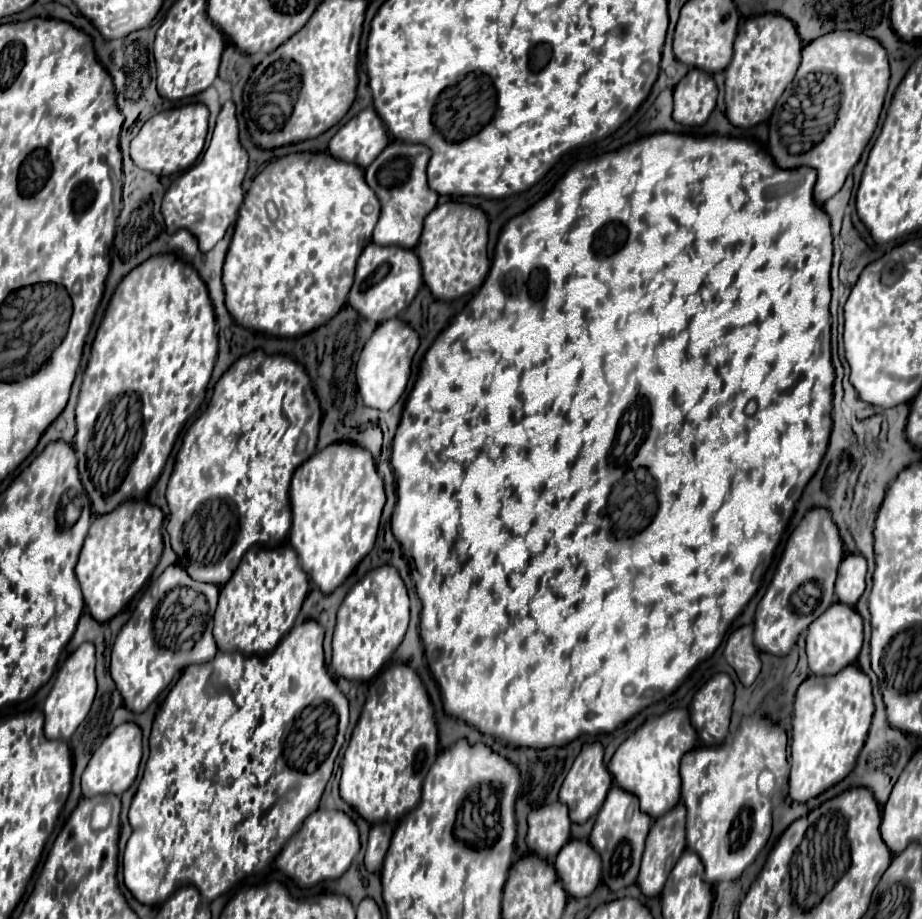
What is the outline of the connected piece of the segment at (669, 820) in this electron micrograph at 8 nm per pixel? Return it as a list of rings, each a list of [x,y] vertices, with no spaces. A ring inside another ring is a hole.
[[[677,805],[671,811],[677,811],[677,813],[665,813],[663,817],[659,817],[653,823],[649,837],[647,837],[641,873],[639,873],[639,879],[637,879],[637,885],[641,887],[643,895],[647,895],[647,897],[659,897],[661,895],[671,867],[677,863],[677,859],[681,857],[681,853],[685,851],[685,845],[687,845],[687,841],[685,841],[687,839],[685,837],[685,807]]]

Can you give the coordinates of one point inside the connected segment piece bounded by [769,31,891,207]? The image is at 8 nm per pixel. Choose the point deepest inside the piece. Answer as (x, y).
(860, 64)

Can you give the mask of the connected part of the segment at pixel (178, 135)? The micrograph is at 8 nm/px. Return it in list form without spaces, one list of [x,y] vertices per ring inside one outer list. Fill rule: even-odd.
[[[203,103],[183,105],[151,117],[141,127],[137,137],[131,141],[133,163],[159,177],[189,169],[203,151],[207,137],[207,117],[209,117],[209,109]]]

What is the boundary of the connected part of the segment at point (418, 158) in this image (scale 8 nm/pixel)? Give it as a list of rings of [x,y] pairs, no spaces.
[[[391,141],[387,145],[387,149],[383,149],[383,153],[371,163],[371,169],[365,169],[367,185],[375,191],[377,199],[381,201],[381,217],[379,217],[379,223],[373,231],[375,245],[397,245],[403,249],[413,249],[419,243],[419,237],[423,231],[423,221],[437,207],[437,201],[439,201],[439,195],[433,189],[429,189],[429,185],[427,185],[425,169],[427,169],[429,159],[431,159],[431,151],[425,145]]]

